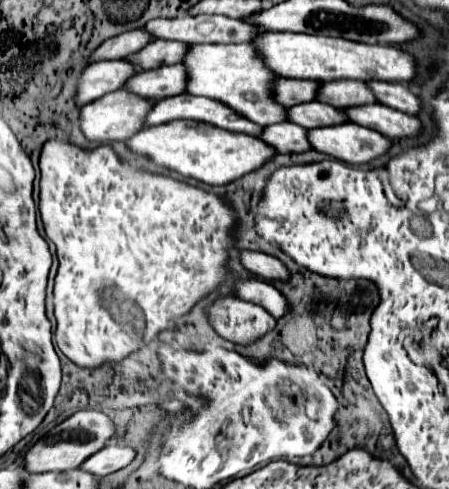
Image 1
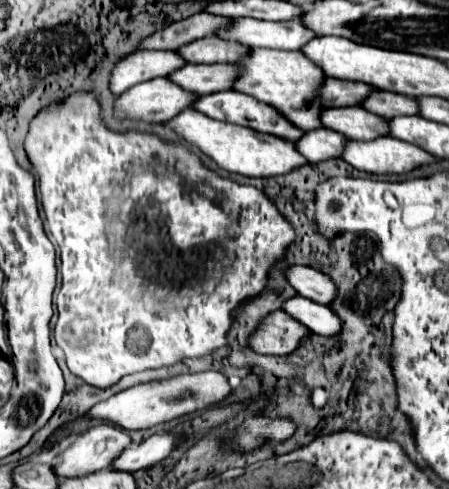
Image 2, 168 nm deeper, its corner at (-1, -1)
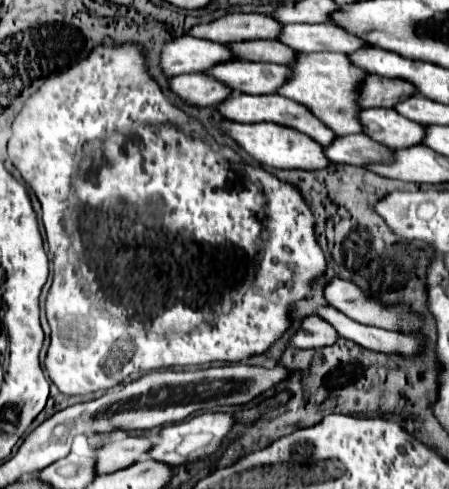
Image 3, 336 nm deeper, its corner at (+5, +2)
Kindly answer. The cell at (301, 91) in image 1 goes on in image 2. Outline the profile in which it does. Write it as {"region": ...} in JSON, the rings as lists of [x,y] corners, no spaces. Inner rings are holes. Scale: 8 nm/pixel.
{"region":[[[326,78],[320,88],[320,100],[328,108],[342,108],[342,106],[360,106],[360,102],[376,88],[364,82],[348,82]]]}

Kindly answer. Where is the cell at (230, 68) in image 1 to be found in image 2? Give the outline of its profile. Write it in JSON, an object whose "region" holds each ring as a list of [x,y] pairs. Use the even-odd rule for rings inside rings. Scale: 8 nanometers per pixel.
{"region":[[[252,48],[252,52],[238,62],[238,66],[240,66],[240,76],[234,82],[234,88],[238,92],[244,92],[260,102],[274,106],[302,130],[322,128],[320,110],[324,110],[324,106],[320,104],[318,92],[320,92],[320,82],[324,82],[326,74],[314,62],[308,62],[304,54],[288,50],[272,50],[272,48]]]}

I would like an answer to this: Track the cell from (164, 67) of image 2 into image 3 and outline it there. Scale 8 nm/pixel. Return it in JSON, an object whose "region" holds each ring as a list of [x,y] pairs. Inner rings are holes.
{"region":[[[182,35],[164,43],[160,69],[168,77],[180,73],[200,73],[206,71],[210,63],[222,63],[222,59],[234,59],[222,43]]]}

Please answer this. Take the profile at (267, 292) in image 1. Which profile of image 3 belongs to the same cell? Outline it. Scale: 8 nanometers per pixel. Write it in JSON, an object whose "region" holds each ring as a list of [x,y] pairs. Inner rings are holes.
{"region":[[[326,305],[320,307],[318,317],[328,321],[340,337],[346,337],[366,349],[374,351],[402,351],[402,355],[416,355],[422,345],[422,335],[404,335],[386,331],[380,327],[370,327],[362,323],[354,323],[354,319],[346,317],[342,311]]]}

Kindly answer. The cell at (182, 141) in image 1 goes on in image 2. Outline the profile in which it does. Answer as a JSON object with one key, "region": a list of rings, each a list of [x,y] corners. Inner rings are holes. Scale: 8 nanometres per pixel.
{"region":[[[184,110],[176,118],[170,120],[170,128],[176,130],[186,142],[198,146],[204,154],[208,154],[220,168],[244,176],[278,176],[294,170],[308,162],[298,150],[296,142],[276,138],[272,134],[260,134],[256,130],[248,130],[244,126],[232,126],[226,122],[216,122],[212,118],[204,118],[204,114],[196,114],[196,110]]]}

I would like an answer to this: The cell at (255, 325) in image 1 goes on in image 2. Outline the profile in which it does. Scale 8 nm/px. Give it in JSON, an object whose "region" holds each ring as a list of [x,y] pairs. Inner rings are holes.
{"region":[[[272,312],[270,316],[264,318],[258,330],[250,334],[248,342],[252,350],[256,350],[258,354],[286,356],[300,346],[304,334],[312,334],[312,332],[304,324],[296,322],[292,316],[284,312]]]}

